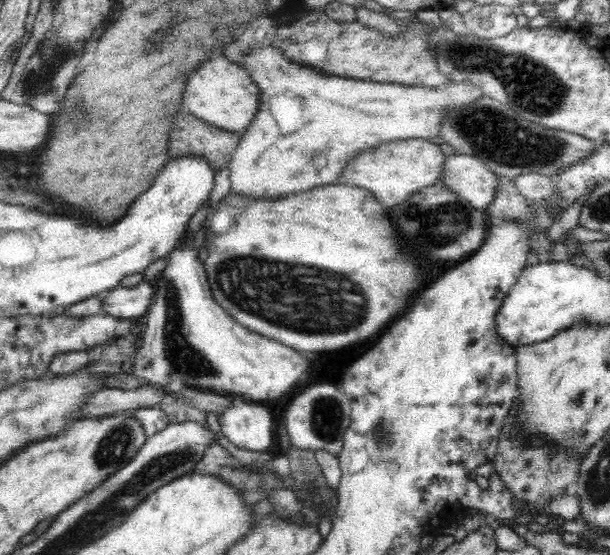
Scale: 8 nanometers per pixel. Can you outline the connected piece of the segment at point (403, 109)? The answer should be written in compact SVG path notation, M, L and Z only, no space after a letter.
M271 45L265 48L260 48L251 51L245 58L242 64L244 69L250 72L251 78L256 82L260 90L260 109L256 117L251 121L247 130L241 137L241 142L232 154L229 169L229 182L231 191L235 195L247 197L247 199L280 199L281 197L288 197L289 195L303 193L306 190L311 190L321 185L335 185L342 182L342 174L348 167L351 159L354 159L359 153L365 151L372 151L378 146L387 144L388 142L421 139L430 141L432 138L440 136L441 123L444 116L455 109L460 109L465 105L472 105L475 101L482 98L483 91L476 86L473 86L469 81L465 82L447 82L443 87L436 89L428 86L403 86L401 84L393 84L389 82L371 82L361 79L352 79L349 77L338 77L333 75L325 75L315 69L305 68L297 63L289 61L283 57L281 49L277 49Z

